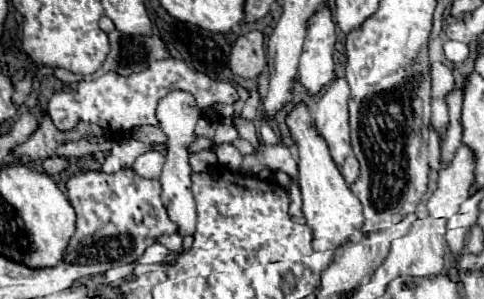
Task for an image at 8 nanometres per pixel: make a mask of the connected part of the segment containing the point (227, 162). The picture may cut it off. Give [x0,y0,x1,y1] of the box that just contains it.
[217,143,243,171]

